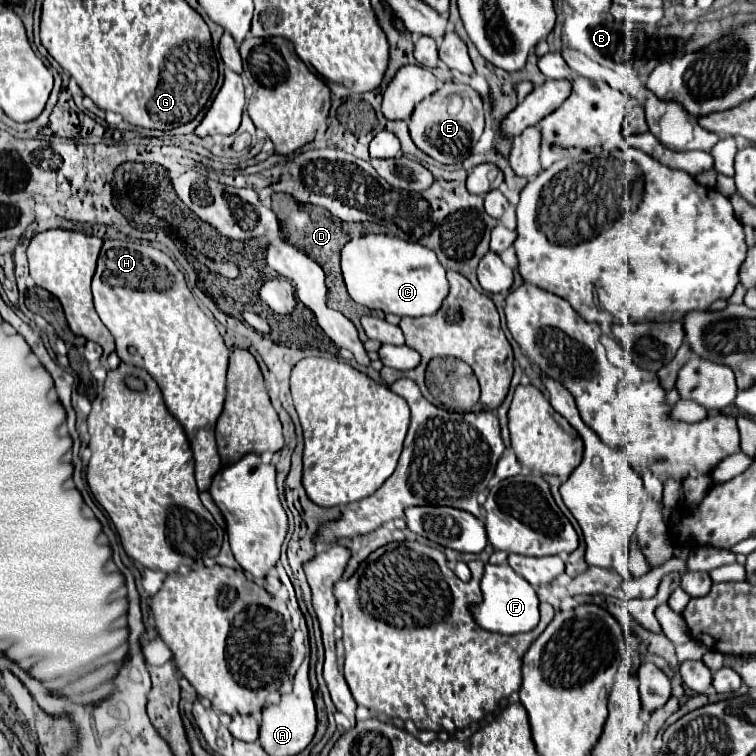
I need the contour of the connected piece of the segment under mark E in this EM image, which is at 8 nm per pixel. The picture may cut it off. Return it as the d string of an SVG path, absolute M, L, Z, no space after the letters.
M449 80L435 94L415 106L415 112L409 118L409 132L415 146L437 162L463 162L483 134L483 100L469 84Z

